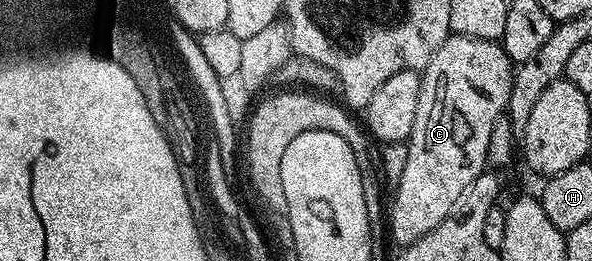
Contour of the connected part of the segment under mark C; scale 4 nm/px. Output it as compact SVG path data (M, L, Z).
M451 34L440 45L440 49L436 49L432 61L426 66L426 70L421 72L420 101L416 109L416 125L412 125L412 133L408 140L408 161L404 161L404 173L396 181L395 187L398 188L394 191L394 204L390 207L390 235L398 242L398 245L414 243L420 237L424 237L424 233L436 229L436 225L440 225L440 221L444 221L444 217L448 217L448 213L454 208L459 197L468 189L468 185L472 185L472 181L476 181L476 177L482 174L487 166L486 150L488 149L488 137L492 137L492 125L498 120L499 115L506 111L506 102L510 96L511 74L512 64L510 58L506 56L501 42Z

